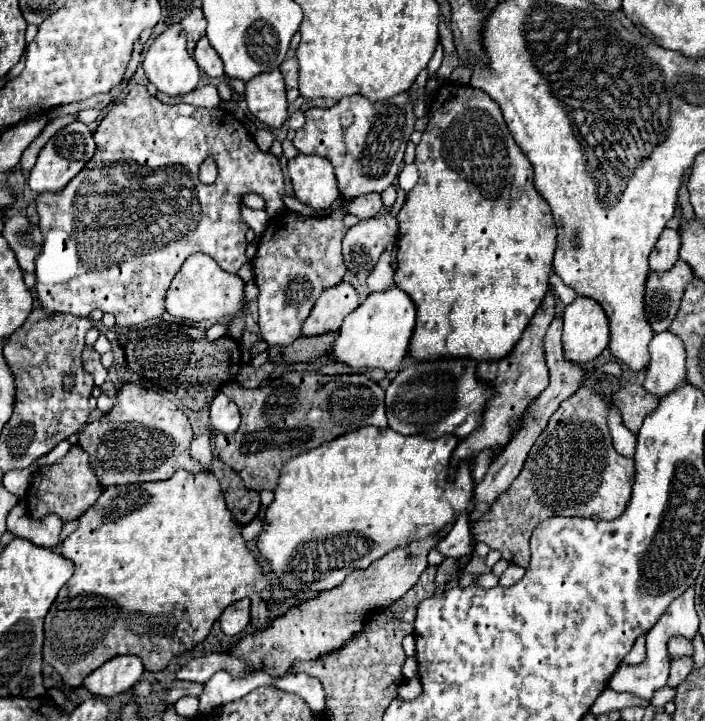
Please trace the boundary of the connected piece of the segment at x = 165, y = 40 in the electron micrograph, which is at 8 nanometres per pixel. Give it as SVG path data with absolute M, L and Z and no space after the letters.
M170 25L164 33L160 33L152 45L146 51L144 57L144 73L148 77L150 83L154 83L158 87L158 91L168 93L170 97L174 95L182 95L182 93L190 93L198 87L200 81L200 69L196 65L196 61L190 57L190 53L186 51L186 33L182 29L182 25Z

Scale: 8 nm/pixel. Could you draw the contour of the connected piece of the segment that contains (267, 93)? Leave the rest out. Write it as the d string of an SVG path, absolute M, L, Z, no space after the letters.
M278 69L262 73L246 83L246 105L250 113L268 129L280 129L288 119L284 79Z

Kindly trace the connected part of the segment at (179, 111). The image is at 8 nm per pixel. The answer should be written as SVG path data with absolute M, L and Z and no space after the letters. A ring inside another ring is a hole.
M134 85L132 91L124 97L124 101L120 101L114 107L108 109L106 117L100 121L96 133L94 133L94 141L96 141L94 157L86 163L86 167L64 189L60 189L60 193L50 193L48 191L48 193L40 193L36 197L38 215L40 215L40 229L42 229L42 235L44 235L44 247L42 247L40 255L36 257L36 297L38 297L40 309L48 315L70 313L70 315L76 315L76 317L88 317L92 313L92 309L102 309L104 313L112 313L116 317L116 323L122 325L122 327L138 325L138 323L148 321L148 319L156 319L166 311L164 309L164 297L166 297L168 285L172 283L172 277L180 271L182 261L186 261L188 255L206 253L228 273L236 273L242 265L250 263L250 259L246 257L248 225L240 217L240 203L242 203L244 193L262 195L266 199L266 213L268 215L276 215L278 211L284 209L284 201L282 201L284 177L282 177L280 161L272 153L262 153L258 149L254 137L248 133L248 129L232 113L228 113L220 107L200 109L200 107L186 105L186 103L166 105L166 103L160 103L156 97L152 97L144 85ZM210 155L218 163L218 179L216 179L214 185L204 185L198 179L198 167Z

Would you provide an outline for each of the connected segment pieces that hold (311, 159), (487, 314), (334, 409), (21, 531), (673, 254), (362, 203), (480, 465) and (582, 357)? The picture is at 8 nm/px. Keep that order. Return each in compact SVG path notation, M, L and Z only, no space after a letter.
M298 153L288 161L294 195L312 209L328 209L340 195L332 163L320 155Z
M464 87L454 91L448 97L436 99L430 107L428 125L422 133L420 145L416 145L416 167L420 171L420 179L414 185L414 189L406 195L406 201L398 213L398 269L396 269L396 285L412 297L416 303L416 329L412 333L408 355L416 361L434 361L438 357L468 357L476 361L498 361L504 359L512 347L518 343L522 331L526 329L528 321L540 307L546 291L548 291L548 279L552 273L552 257L556 249L556 225L552 219L552 213L548 209L548 203L536 193L534 189L534 173L530 161L524 157L520 147L516 145L514 137L510 135L510 129L502 117L500 105L492 101L492 97L480 89Z
M288 371L282 379L246 389L234 381L220 387L240 409L242 423L236 433L216 433L218 457L234 469L246 489L274 491L282 465L326 441L364 425L386 427L384 389L364 375L322 375L320 371Z
M20 501L8 515L8 531L14 537L26 539L40 547L58 547L60 545L60 541L58 541L60 529L62 529L60 517L46 515L42 519L32 519L28 515L24 501Z
M664 229L650 257L652 271L672 269L672 265L678 261L678 249L680 249L680 233L674 229Z
M372 193L372 195L363 195L350 201L348 205L343 205L339 209L350 209L352 215L356 215L358 219L370 219L370 217L376 217L378 211L382 209L382 199L380 195Z
M486 451L486 453L482 453L482 455L478 457L478 461L476 461L476 471L472 473L472 477L474 477L476 483L482 481L482 477L484 477L484 473L488 471L492 459L494 459L494 453L492 453L492 451Z
M576 297L564 309L562 349L570 363L594 361L608 347L608 319L602 307L588 297Z

